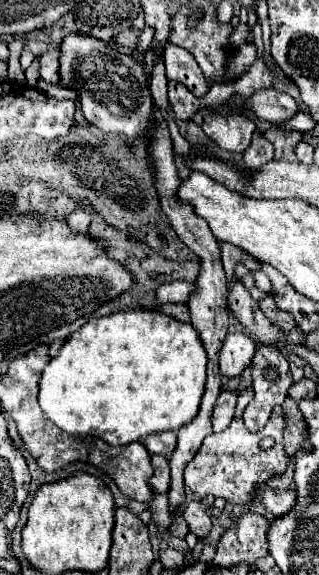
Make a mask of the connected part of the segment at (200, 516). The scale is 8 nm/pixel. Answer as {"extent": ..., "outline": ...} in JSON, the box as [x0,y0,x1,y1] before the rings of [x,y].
{"extent":[182,502,212,538],"outline":[[[188,502],[182,510],[182,516],[186,520],[186,524],[190,526],[190,530],[198,536],[198,538],[206,538],[210,528],[212,528],[212,522],[210,522],[210,516],[204,508],[202,502]]]}

